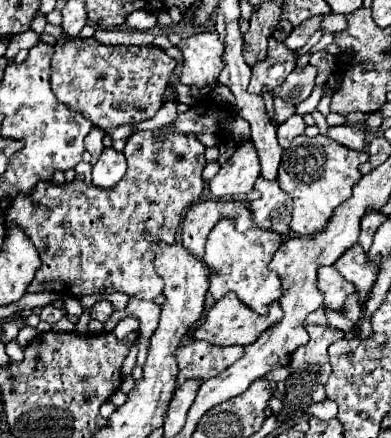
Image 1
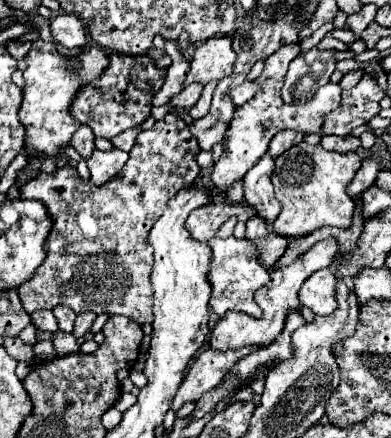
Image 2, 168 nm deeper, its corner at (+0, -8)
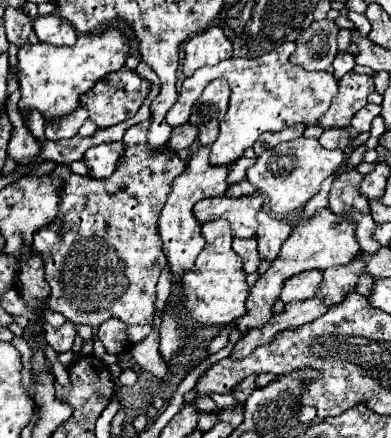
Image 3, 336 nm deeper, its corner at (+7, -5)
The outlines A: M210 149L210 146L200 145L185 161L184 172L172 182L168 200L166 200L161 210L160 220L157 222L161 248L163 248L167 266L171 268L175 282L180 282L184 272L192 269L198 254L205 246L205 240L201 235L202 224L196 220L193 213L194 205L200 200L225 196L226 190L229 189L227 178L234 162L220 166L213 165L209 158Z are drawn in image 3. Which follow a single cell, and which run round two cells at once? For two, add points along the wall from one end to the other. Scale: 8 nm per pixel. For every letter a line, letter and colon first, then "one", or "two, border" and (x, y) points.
A: one

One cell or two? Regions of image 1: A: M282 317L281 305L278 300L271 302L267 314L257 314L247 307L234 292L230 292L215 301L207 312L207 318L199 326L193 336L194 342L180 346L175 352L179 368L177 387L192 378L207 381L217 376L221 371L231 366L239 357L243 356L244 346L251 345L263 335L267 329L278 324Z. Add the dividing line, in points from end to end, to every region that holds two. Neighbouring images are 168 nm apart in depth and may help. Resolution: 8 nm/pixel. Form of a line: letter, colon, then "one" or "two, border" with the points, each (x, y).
A: two, border (195, 341), (209, 341), (221, 346), (239, 344), (243, 347)

